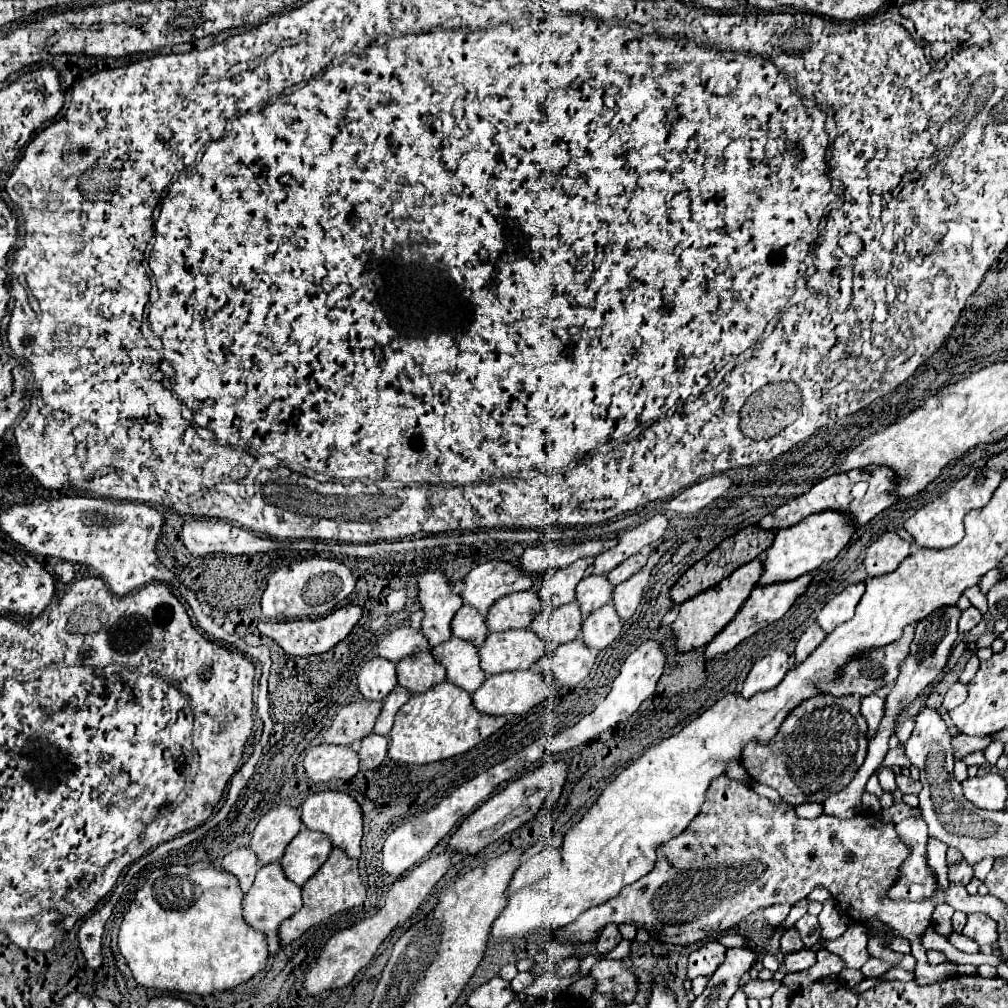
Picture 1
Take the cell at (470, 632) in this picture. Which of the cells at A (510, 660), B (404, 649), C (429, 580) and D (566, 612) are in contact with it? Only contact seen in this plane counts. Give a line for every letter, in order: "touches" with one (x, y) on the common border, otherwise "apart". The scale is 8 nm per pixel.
A: touches (484, 641)
B: apart
C: touches (452, 619)
D: apart

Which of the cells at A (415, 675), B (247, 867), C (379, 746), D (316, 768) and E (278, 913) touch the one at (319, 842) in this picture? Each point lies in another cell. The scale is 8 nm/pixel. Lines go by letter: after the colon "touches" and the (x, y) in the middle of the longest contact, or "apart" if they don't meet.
A: apart
B: apart
C: apart
D: apart
E: touches (286, 876)

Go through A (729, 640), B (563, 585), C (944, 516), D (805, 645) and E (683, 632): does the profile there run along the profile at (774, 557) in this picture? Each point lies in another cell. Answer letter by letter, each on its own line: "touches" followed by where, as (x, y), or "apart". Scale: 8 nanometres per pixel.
A: touches (785, 581)
B: apart
C: apart
D: apart
E: touches (761, 570)

